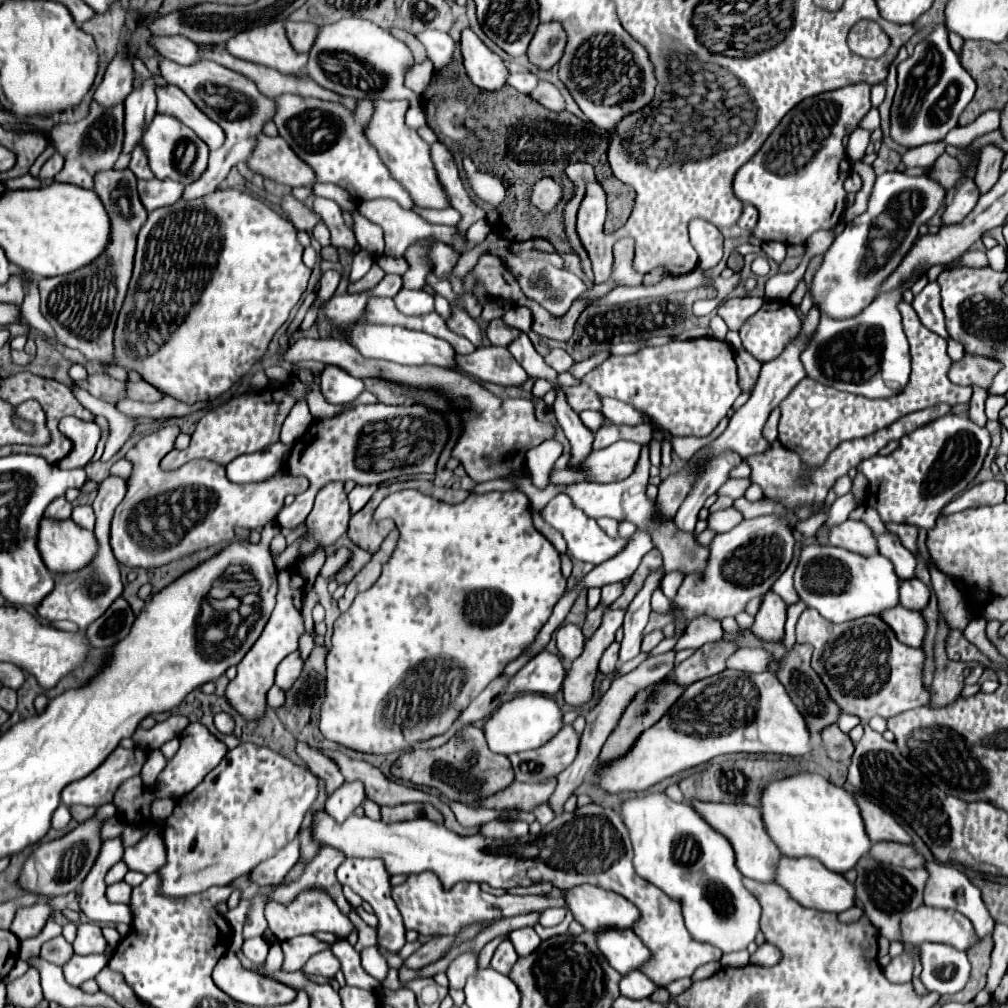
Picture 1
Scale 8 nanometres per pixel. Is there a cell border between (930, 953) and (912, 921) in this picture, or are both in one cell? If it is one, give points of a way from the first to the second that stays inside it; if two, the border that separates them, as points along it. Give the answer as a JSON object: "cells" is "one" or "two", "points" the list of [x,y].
{"cells":"two","points":[[918,947],[924,943],[939,943],[950,944],[951,946],[958,948],[959,950],[966,951]]}

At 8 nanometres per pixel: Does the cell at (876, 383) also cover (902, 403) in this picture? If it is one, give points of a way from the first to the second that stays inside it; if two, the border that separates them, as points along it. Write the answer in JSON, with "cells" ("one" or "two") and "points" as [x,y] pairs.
{"cells":"two","points":[[822,384],[872,399],[888,398],[900,394],[908,384],[912,366],[910,346],[907,338]]}

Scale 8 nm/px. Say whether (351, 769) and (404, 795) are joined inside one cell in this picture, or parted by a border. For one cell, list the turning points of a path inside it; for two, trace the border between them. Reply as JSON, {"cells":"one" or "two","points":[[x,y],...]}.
{"cells":"one","points":[[379,783]]}

